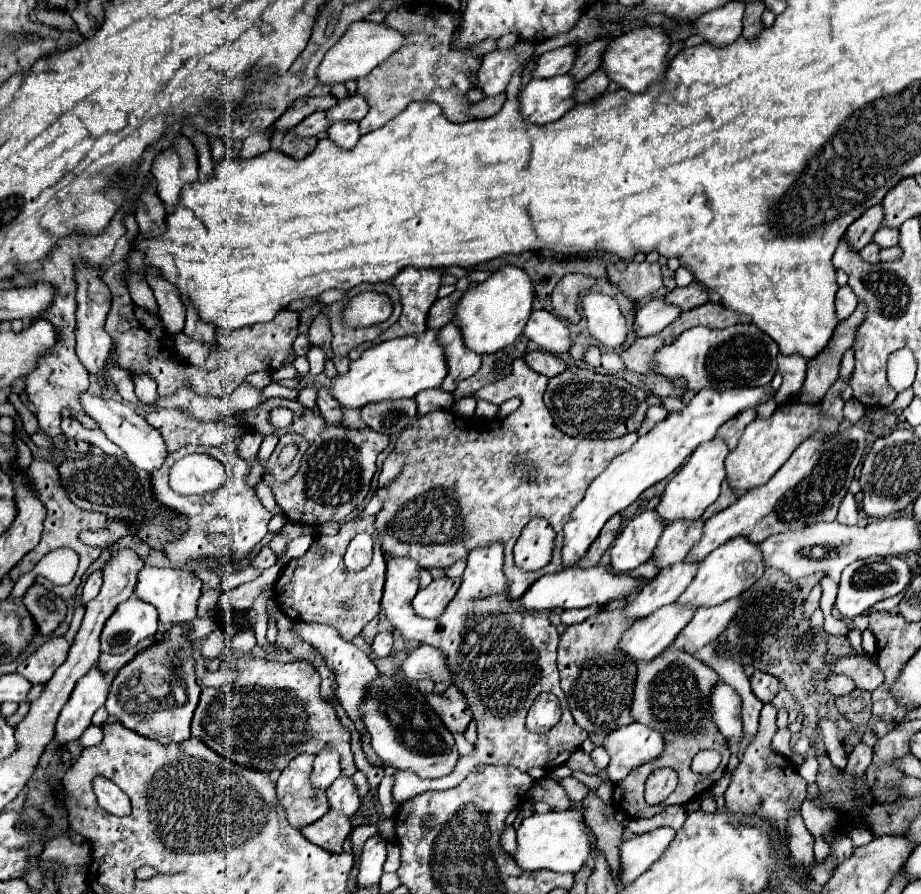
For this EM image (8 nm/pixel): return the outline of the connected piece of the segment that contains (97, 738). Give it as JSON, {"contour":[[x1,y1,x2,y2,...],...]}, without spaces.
{"contour":[[89,726,89,728,77,738,77,742,79,742,81,746,95,746,95,744,101,742,101,738,103,738,101,728,99,728,99,726]]}

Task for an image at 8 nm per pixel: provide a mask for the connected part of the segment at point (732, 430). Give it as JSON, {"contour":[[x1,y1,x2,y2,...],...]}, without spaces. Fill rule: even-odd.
{"contour":[[747,408,747,410,743,410,741,414,737,414,733,420,725,422,725,424,717,430,717,436,725,438,725,440,727,440,727,446,733,450,733,448,737,446,741,434,743,434,743,430,745,430,745,426,747,426,751,420,755,420,755,418,757,418,757,410,755,410,755,408]]}

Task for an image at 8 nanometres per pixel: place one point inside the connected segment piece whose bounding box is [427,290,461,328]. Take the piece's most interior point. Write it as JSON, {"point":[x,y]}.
{"point":[441,312]}

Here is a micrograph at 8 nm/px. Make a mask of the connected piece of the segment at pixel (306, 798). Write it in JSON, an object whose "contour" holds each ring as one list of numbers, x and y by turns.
{"contour":[[299,754,285,766,277,780,277,796,293,828,313,824,329,810,325,790,311,784,313,760,313,754]]}

